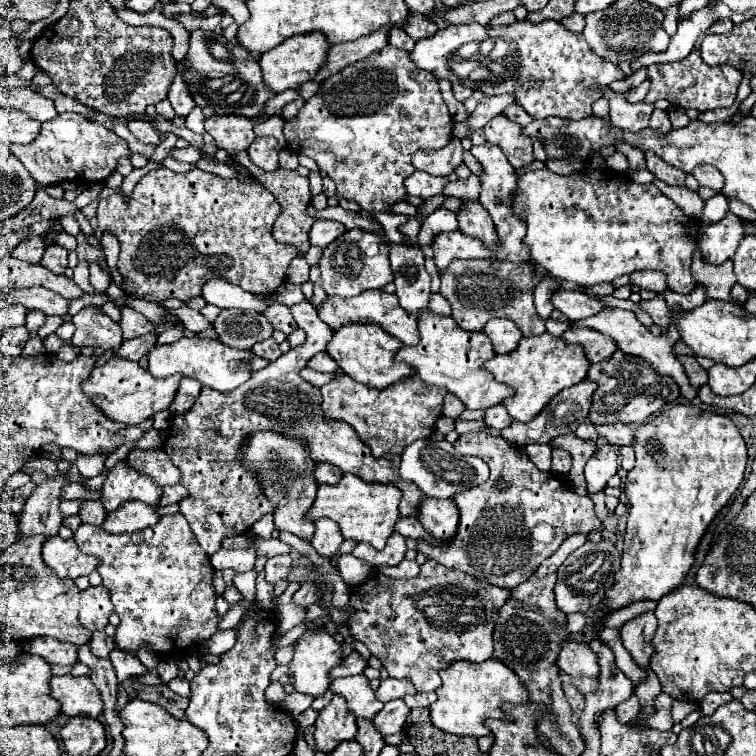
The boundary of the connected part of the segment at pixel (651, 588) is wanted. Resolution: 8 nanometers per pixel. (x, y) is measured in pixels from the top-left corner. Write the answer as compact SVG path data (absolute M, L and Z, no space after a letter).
M675 405L649 423L643 423L633 433L633 451L635 451L635 467L625 477L623 493L627 497L627 529L623 535L625 547L621 557L621 569L617 571L617 579L611 591L605 591L603 609L593 615L593 631L599 633L603 623L607 621L611 611L629 607L635 601L659 601L661 597L675 591L687 577L689 569L695 563L695 551L705 535L709 523L715 515L727 505L731 495L739 489L745 465L747 465L747 445L733 425L733 421L725 415L701 411L691 405Z

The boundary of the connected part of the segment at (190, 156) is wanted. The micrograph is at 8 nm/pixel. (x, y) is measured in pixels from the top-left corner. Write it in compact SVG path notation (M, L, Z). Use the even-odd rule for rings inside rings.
M189 145L189 147L185 147L185 149L173 149L173 151L171 151L171 157L177 159L177 161L185 161L185 163L195 165L195 163L201 159L201 149L197 149L197 147L193 147L193 145Z

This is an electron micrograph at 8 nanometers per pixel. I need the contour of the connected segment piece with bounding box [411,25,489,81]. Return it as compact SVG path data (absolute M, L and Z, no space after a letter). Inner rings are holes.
M449 25L443 31L437 31L429 39L417 41L415 49L411 51L413 63L417 67L427 69L435 77L455 79L455 73L449 67L453 53L469 41L483 41L489 37L489 27L483 25Z

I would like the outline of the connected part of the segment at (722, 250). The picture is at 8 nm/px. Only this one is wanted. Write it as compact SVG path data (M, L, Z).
M727 213L719 223L703 229L699 247L701 247L707 263L719 265L733 257L733 253L743 237L745 237L743 219L733 213Z

